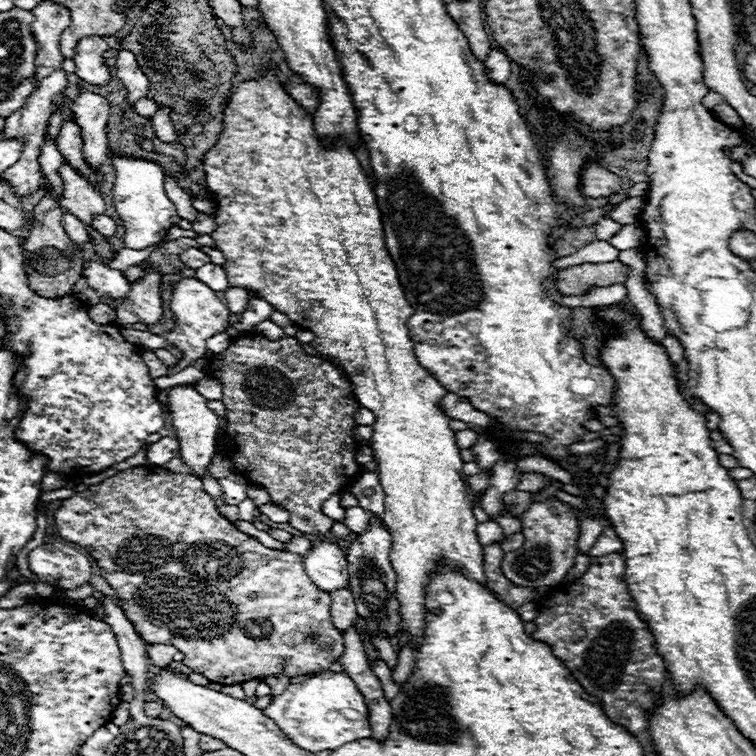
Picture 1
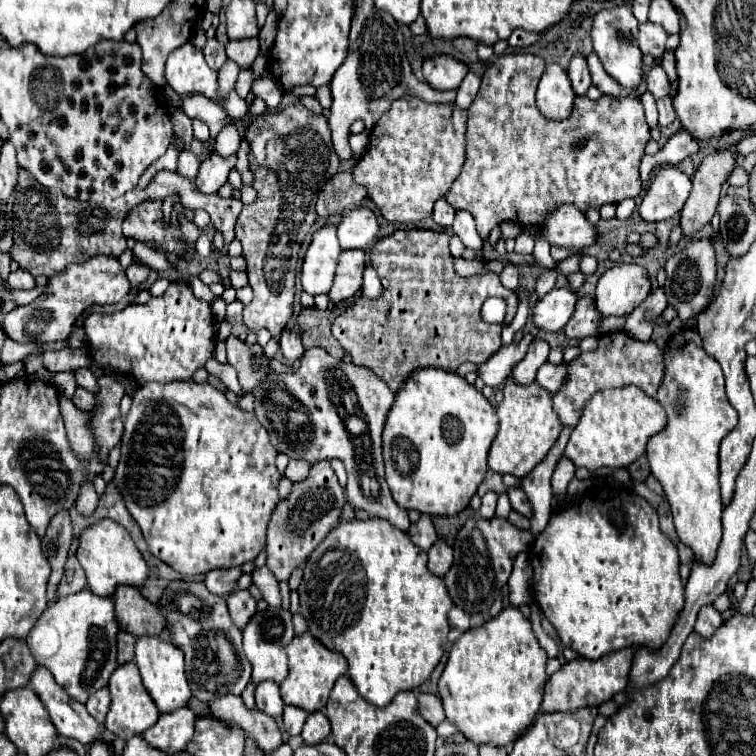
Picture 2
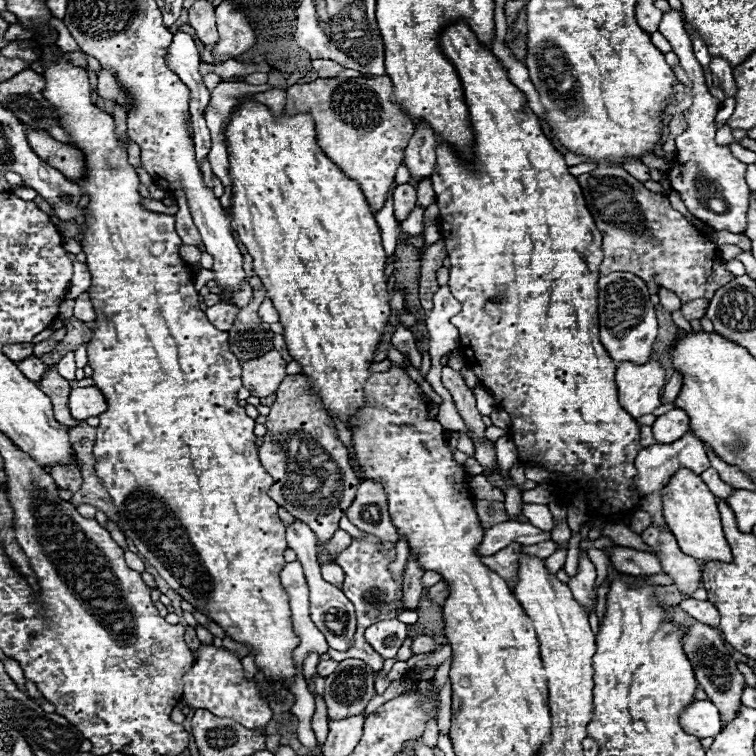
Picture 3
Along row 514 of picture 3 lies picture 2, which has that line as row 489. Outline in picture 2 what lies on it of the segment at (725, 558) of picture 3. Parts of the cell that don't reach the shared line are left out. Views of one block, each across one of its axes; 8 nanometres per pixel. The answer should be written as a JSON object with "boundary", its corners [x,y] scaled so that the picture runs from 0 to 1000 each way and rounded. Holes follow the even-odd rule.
{"boundary":[[[902,437],[878,460],[881,497],[868,526],[884,548],[884,561],[857,582],[854,603],[889,669],[897,712],[915,725],[921,741],[939,746],[955,714],[958,669],[950,640],[950,593],[955,579],[974,563],[976,550],[960,526],[955,487],[950,487],[944,474],[934,471],[923,442],[921,452],[910,452],[913,444],[915,439]]]}

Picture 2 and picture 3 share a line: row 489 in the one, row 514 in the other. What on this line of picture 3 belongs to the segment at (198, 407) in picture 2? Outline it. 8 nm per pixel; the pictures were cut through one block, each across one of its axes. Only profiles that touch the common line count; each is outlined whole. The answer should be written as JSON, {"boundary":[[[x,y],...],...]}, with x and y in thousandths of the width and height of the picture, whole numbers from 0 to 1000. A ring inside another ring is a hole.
{"boundary":[[[69,58],[53,61],[53,69],[56,69],[53,82],[58,85],[58,103],[61,103],[61,116],[56,119],[56,127],[61,127],[61,132],[66,132],[66,138],[71,138],[71,143],[77,148],[79,169],[93,180],[95,193],[106,196],[111,201],[111,212],[114,212],[114,230],[108,233],[108,238],[101,238],[103,246],[108,249],[108,259],[119,262],[119,270],[114,272],[114,296],[108,304],[106,323],[108,323],[108,331],[114,336],[114,349],[122,362],[122,376],[116,381],[116,389],[122,397],[124,413],[127,413],[127,423],[122,426],[122,447],[119,447],[119,452],[114,452],[114,460],[116,460],[116,481],[124,489],[122,503],[124,503],[127,513],[140,524],[140,532],[143,532],[143,542],[132,548],[132,561],[127,566],[127,587],[124,587],[127,630],[138,640],[138,646],[146,651],[151,669],[156,672],[156,683],[159,683],[164,706],[177,717],[177,722],[183,725],[183,733],[209,754],[209,759],[225,772],[225,778],[230,778],[241,791],[246,791],[257,804],[262,804],[278,820],[288,823],[307,847],[331,852],[331,860],[339,862],[341,884],[347,889],[352,889],[352,897],[357,902],[373,899],[376,907],[384,907],[386,897],[392,894],[392,881],[386,876],[386,860],[394,854],[394,841],[386,833],[381,788],[378,788],[378,783],[370,772],[370,765],[368,765],[373,746],[378,746],[376,743],[376,728],[378,728],[376,701],[378,701],[378,696],[368,685],[368,667],[362,667],[362,661],[354,656],[354,648],[362,640],[362,632],[347,619],[347,614],[341,608],[341,590],[339,590],[339,577],[336,577],[339,558],[331,550],[325,550],[325,542],[320,537],[315,537],[312,521],[320,513],[320,500],[317,500],[320,484],[312,476],[312,471],[304,466],[302,439],[283,434],[275,426],[272,415],[265,410],[265,397],[262,397],[265,389],[257,381],[254,352],[238,341],[241,320],[238,320],[238,312],[233,310],[231,286],[198,280],[198,278],[188,275],[188,259],[183,254],[185,238],[180,230],[180,220],[169,217],[169,204],[167,204],[169,185],[159,188],[159,183],[153,177],[151,156],[143,148],[132,146],[122,135],[122,116],[116,108],[116,95],[111,90],[90,82],[90,77],[82,66],[77,66],[77,77],[71,79],[71,69],[66,66],[66,61]]]}

